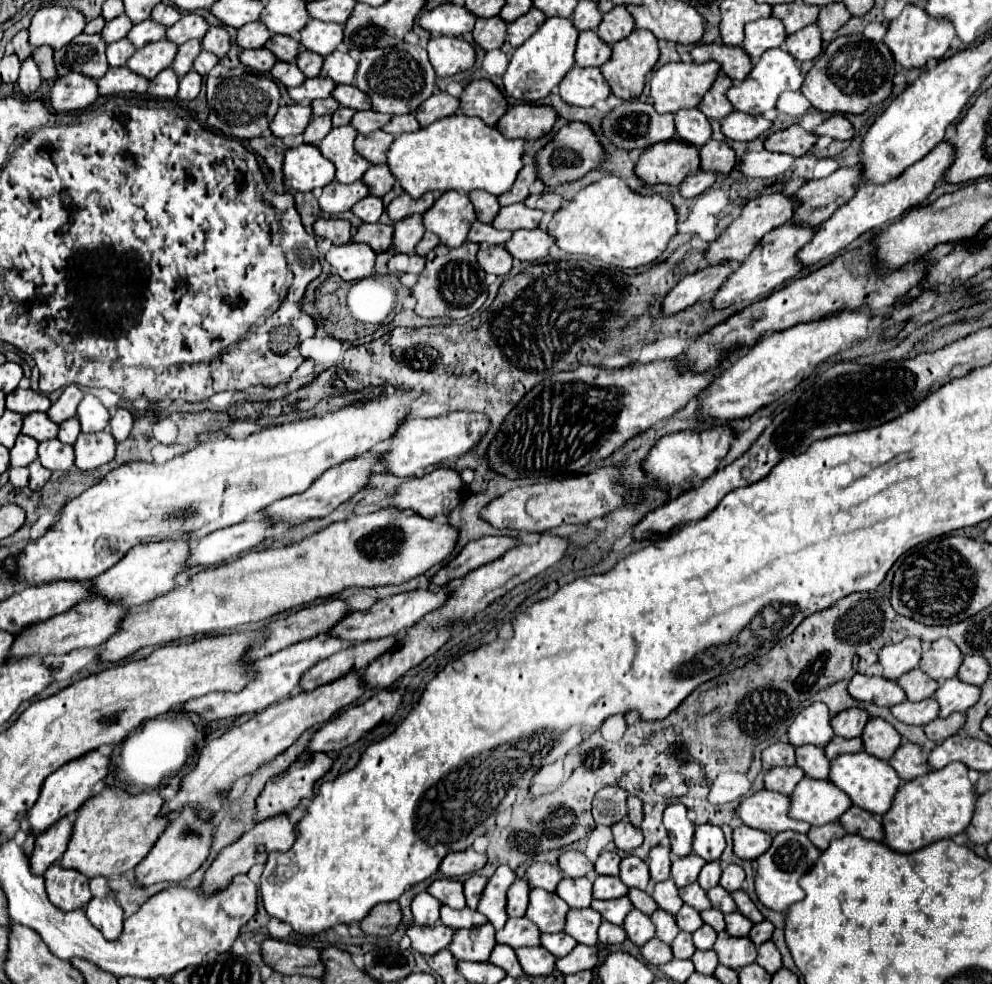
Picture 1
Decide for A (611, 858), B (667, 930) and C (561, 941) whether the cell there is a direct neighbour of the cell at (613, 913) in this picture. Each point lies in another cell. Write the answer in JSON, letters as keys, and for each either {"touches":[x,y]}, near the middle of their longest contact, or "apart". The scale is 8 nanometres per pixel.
{"A":"apart","B":"apart","C":"apart"}

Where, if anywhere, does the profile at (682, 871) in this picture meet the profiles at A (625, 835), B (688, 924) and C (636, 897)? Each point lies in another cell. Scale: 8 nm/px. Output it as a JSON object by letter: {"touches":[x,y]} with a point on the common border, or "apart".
{"A":"apart","B":"apart","C":"apart"}

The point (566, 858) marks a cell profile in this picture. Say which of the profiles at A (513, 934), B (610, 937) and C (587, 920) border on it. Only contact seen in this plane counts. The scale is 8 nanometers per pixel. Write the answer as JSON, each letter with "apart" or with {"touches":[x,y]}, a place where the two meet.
{"A":"apart","B":"apart","C":"apart"}

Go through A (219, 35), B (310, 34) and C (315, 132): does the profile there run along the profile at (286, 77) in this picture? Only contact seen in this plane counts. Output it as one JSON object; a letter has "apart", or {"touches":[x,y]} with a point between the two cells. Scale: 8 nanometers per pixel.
{"A":"apart","B":"apart","C":"apart"}

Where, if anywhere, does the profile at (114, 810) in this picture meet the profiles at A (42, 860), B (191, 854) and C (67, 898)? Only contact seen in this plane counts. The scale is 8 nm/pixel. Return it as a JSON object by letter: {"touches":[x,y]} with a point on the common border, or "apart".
{"A":{"touches":[68,843]},"B":{"touches":[151,847]},"C":{"touches":[73,869]}}

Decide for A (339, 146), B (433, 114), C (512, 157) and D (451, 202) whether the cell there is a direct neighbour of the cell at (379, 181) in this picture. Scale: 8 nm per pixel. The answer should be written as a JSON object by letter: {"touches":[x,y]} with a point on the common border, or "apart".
{"A":{"touches":[364,172]},"B":"apart","C":{"touches":[390,172]},"D":"apart"}

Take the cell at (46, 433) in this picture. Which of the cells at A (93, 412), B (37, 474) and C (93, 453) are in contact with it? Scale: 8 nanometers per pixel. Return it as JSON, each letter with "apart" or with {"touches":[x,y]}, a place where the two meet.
{"A":"apart","B":"apart","C":"apart"}

